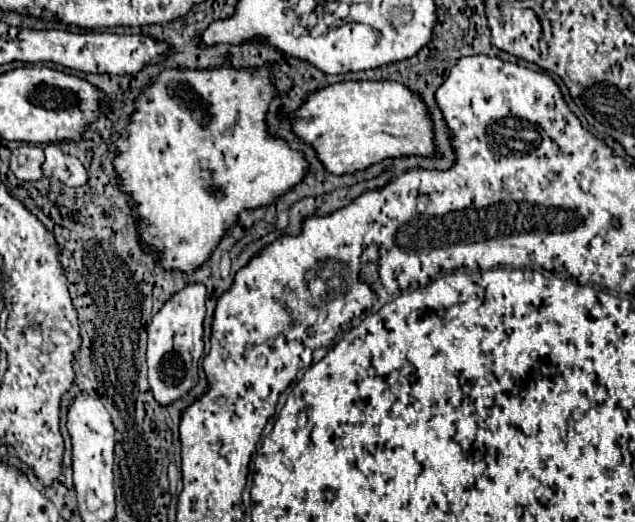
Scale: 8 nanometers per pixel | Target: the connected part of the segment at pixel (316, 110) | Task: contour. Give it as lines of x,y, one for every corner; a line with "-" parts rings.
338,82
310,92
296,112
288,114
292,132
310,144
332,174
352,174
384,158
436,154
432,122
418,94
406,86
380,82

